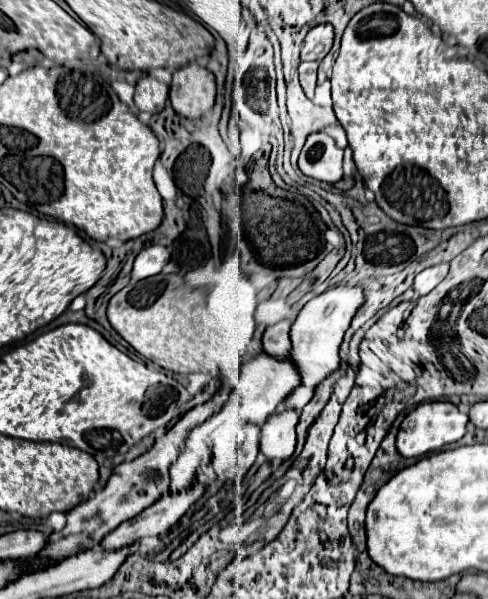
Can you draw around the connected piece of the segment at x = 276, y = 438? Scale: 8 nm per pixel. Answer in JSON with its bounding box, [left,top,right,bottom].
[260,408,298,462]

